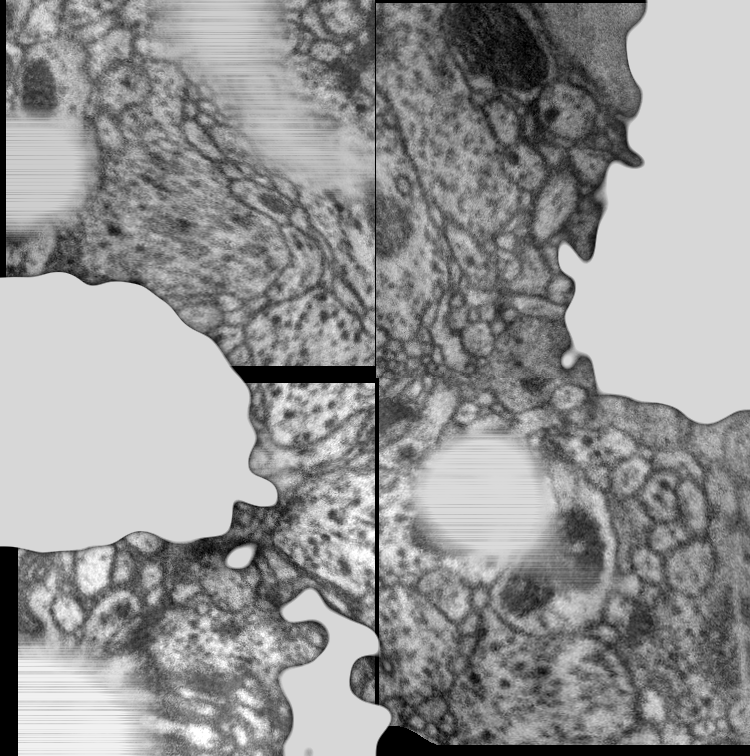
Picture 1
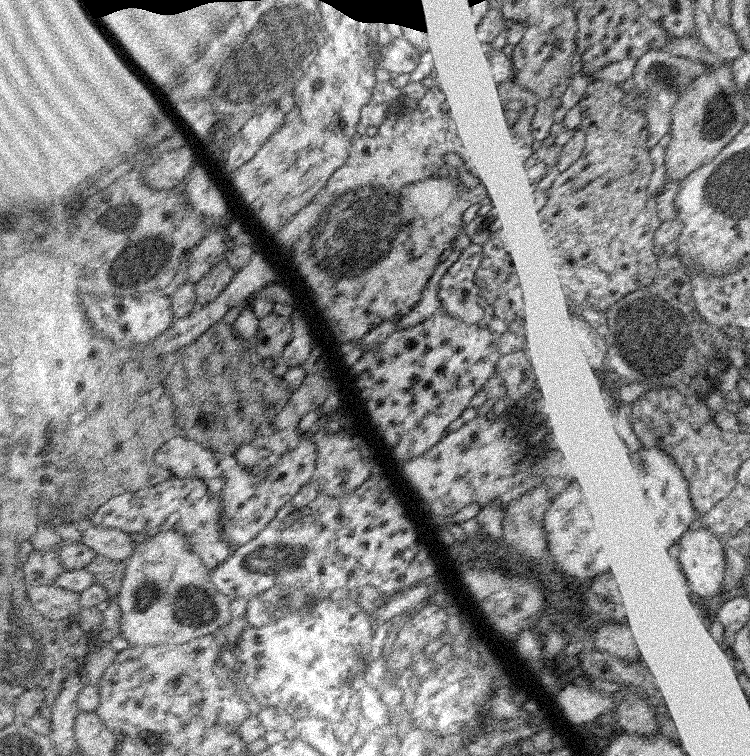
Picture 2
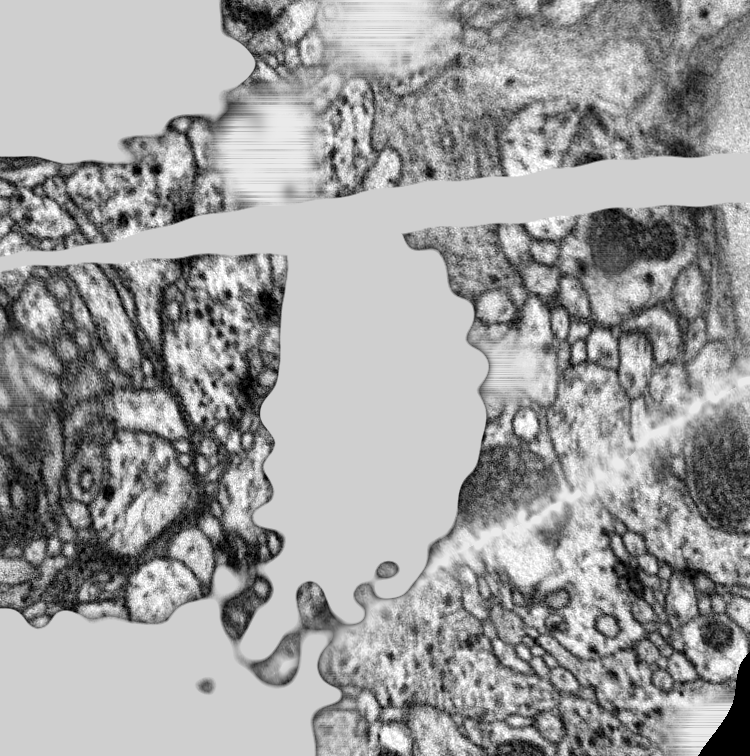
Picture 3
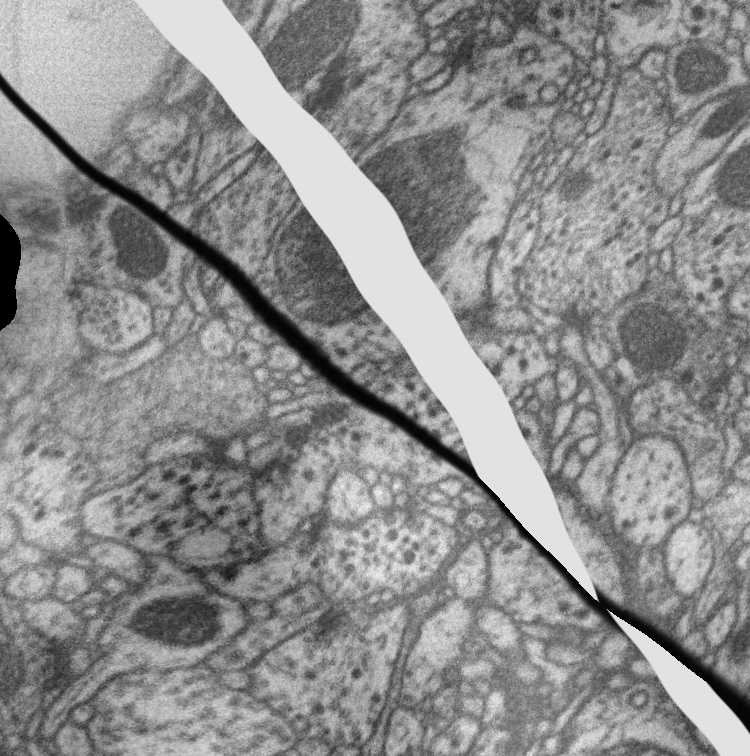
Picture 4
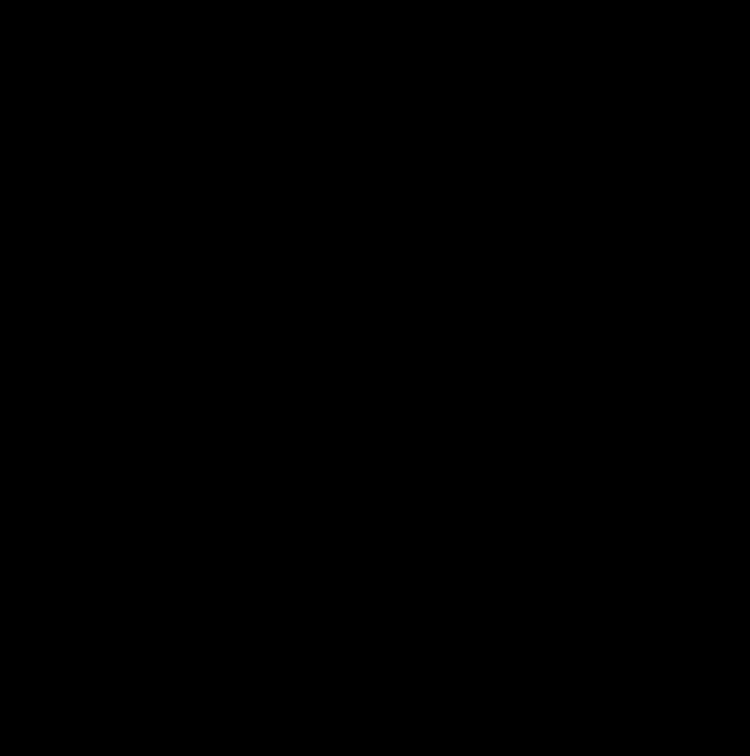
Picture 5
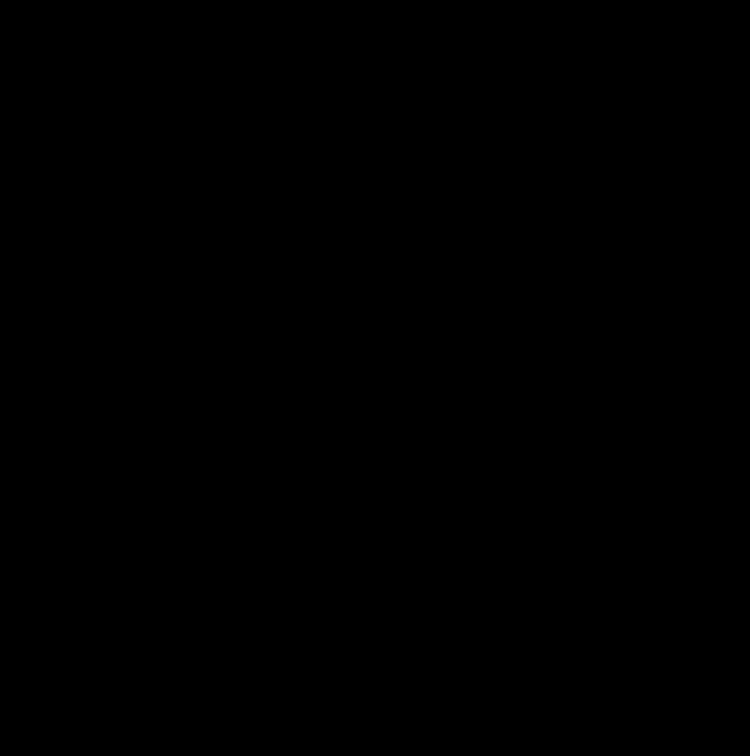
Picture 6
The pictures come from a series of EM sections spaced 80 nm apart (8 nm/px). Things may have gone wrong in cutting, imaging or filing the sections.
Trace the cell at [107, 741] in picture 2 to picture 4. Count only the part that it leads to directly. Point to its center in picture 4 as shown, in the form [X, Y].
[75, 744]

